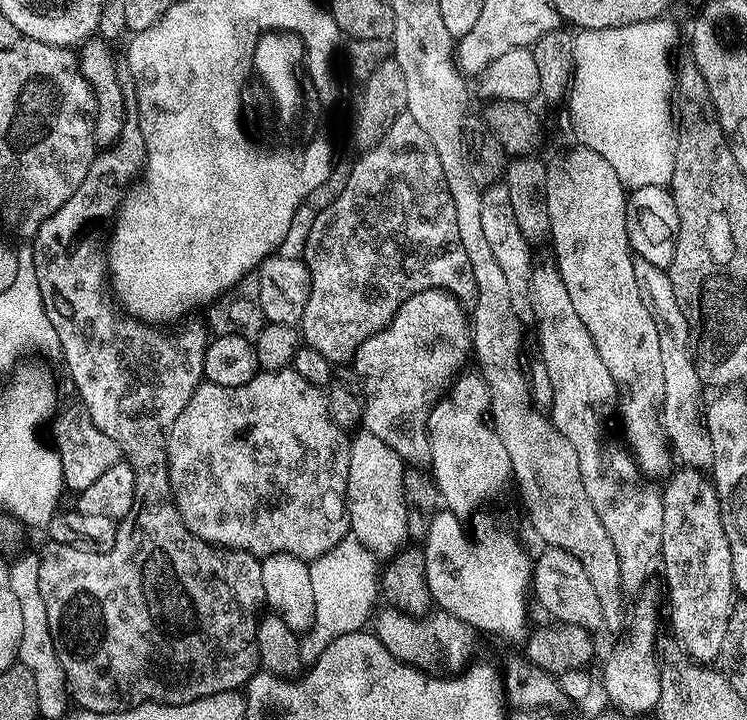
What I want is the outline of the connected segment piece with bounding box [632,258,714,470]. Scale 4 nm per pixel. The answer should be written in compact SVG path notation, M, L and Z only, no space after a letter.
M639 258L633 259L632 266L634 282L638 284L638 294L642 296L642 306L646 306L650 319L658 329L658 347L666 385L666 394L660 407L660 425L668 437L675 459L683 467L695 470L711 469L714 446L710 442L708 429L704 426L702 400L700 404L702 385L698 378L698 370L694 370L692 365L690 330L686 326L686 314L682 314L682 306L678 306L678 298L674 298L674 286L665 269L656 268L650 262Z

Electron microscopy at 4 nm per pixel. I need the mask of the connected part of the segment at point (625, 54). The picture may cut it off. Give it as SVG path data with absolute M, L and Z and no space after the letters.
M667 17L647 20L642 23L627 24L622 27L608 27L602 30L593 28L581 29L572 36L574 46L574 66L572 67L572 86L566 97L568 112L572 115L572 132L577 136L579 143L585 148L594 150L594 154L602 154L610 166L614 166L614 174L618 174L625 189L631 190L642 186L658 186L659 188L671 185L674 174L674 158L676 157L676 126L674 123L674 104L670 93L674 88L674 64L668 61L668 51L672 48L678 36L677 26Z

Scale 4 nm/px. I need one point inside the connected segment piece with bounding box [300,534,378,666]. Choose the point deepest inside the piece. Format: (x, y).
(345, 582)

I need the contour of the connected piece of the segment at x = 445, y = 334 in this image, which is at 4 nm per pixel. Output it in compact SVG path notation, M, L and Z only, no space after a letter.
M431 288L406 298L392 321L378 334L366 338L366 342L362 342L356 351L354 367L360 375L364 391L363 427L374 434L374 438L382 438L382 442L386 442L386 446L390 446L390 450L394 450L394 454L398 454L405 465L427 465L432 459L428 441L428 415L453 387L457 377L465 371L464 363L470 360L471 352L470 320L465 305L451 292L446 292L443 288Z

